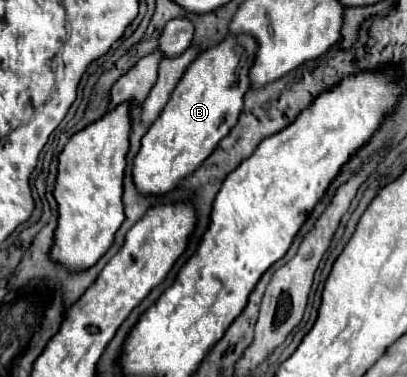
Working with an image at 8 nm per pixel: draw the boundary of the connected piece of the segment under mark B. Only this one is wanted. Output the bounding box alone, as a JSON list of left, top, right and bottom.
[133,34,255,196]

